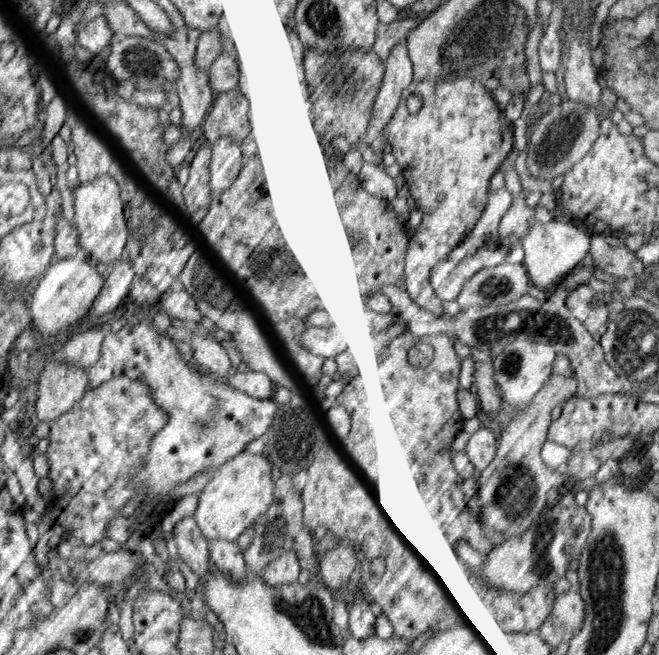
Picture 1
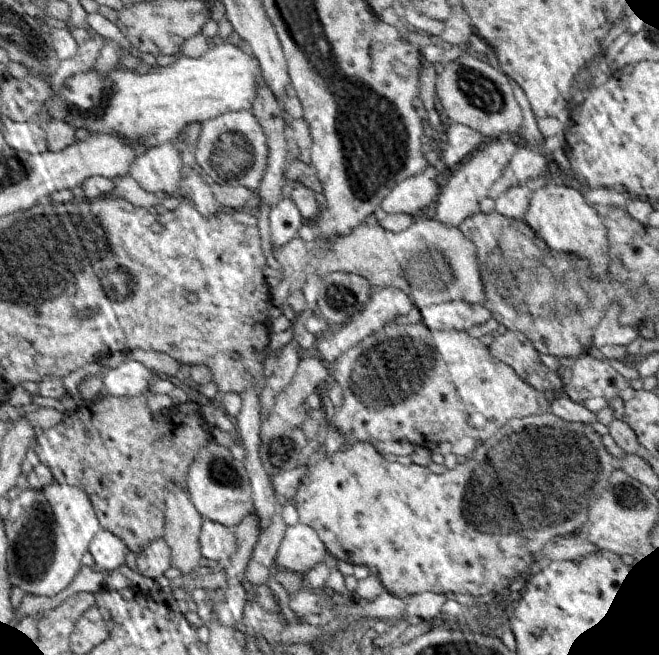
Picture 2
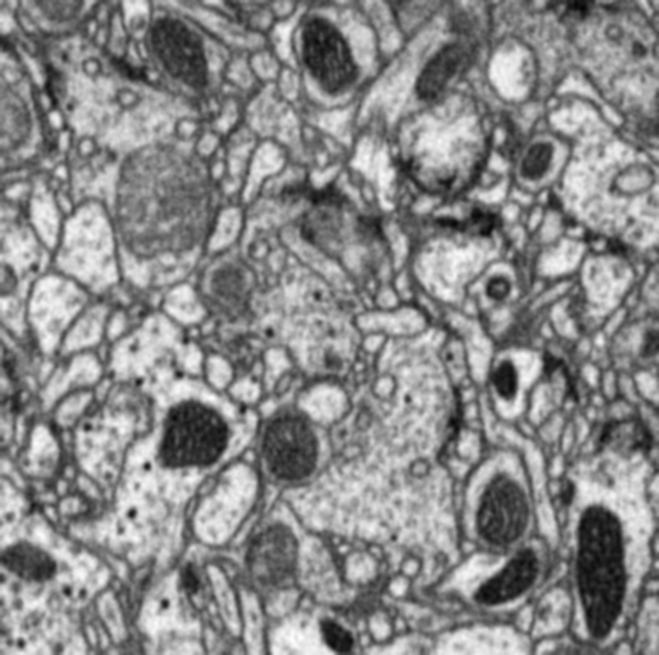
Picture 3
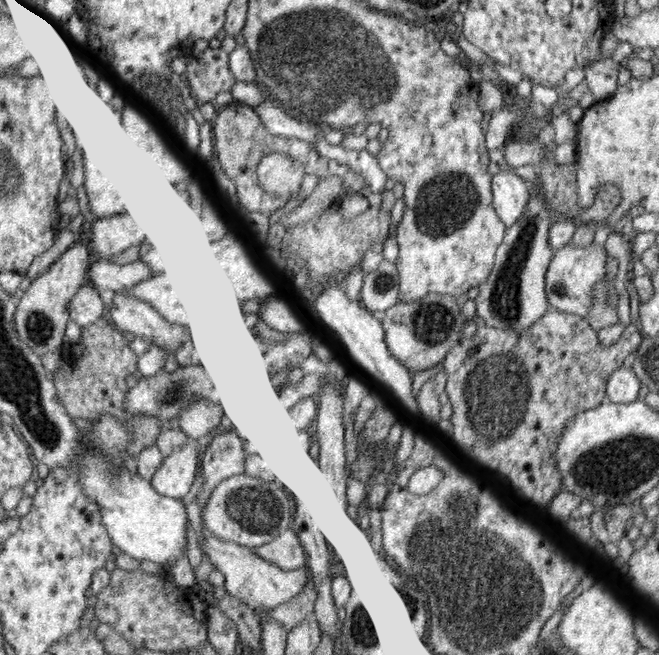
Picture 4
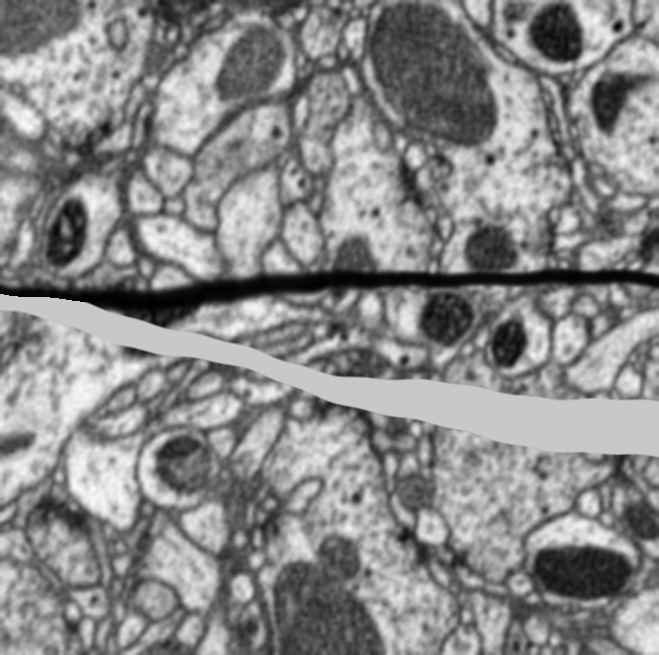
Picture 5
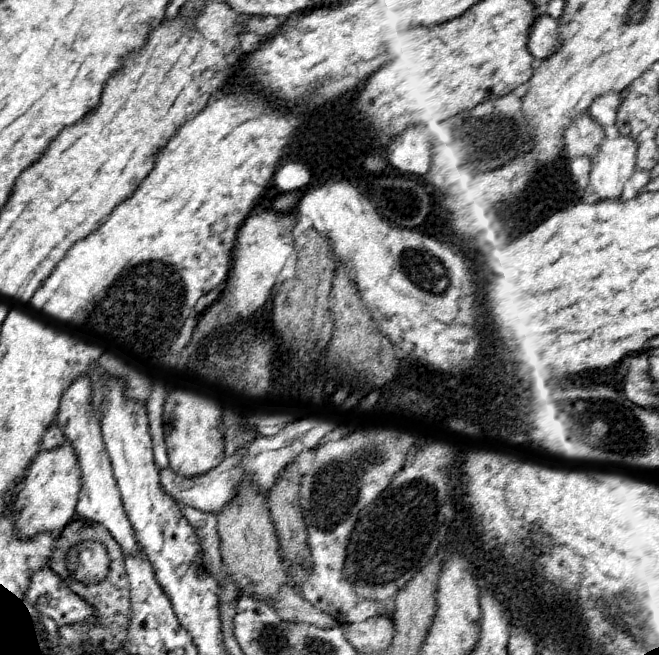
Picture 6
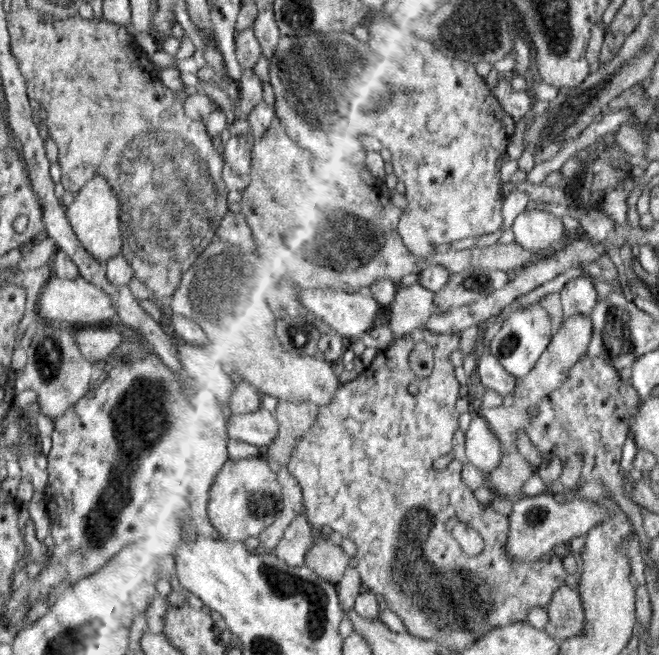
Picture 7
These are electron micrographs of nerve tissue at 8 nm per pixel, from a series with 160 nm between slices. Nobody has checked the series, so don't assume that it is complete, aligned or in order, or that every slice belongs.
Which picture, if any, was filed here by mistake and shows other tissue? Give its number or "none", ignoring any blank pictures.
6

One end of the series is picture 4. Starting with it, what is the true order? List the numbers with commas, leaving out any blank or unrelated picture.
4, 5, 2, 7, 1, 3

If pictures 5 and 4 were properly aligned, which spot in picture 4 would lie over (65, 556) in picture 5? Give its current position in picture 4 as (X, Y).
(172, 632)

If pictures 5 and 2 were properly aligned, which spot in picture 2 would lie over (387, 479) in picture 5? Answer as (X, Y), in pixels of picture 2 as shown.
(173, 350)

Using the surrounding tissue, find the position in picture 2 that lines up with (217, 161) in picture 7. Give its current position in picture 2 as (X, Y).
(533, 341)

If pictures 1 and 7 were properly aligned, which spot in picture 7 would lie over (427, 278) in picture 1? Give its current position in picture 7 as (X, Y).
(431, 268)

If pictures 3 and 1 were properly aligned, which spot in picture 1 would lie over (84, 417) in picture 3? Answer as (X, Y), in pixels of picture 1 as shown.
(72, 416)

